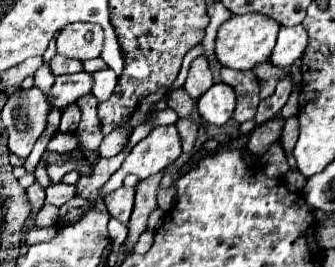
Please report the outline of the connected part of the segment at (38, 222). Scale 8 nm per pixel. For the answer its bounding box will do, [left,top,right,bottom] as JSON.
[35,204,57,228]

